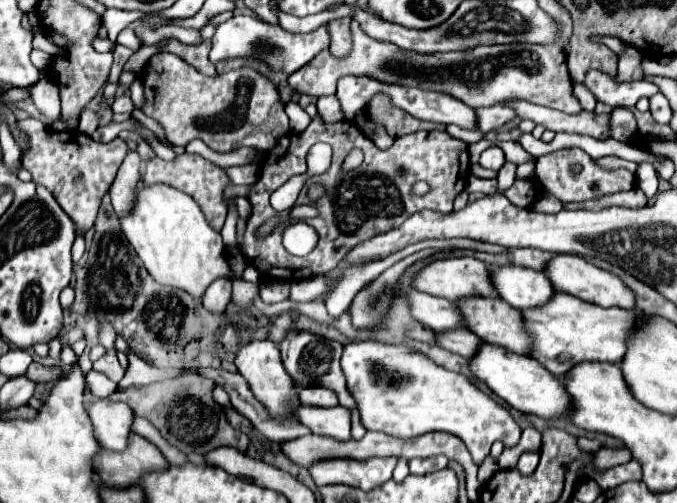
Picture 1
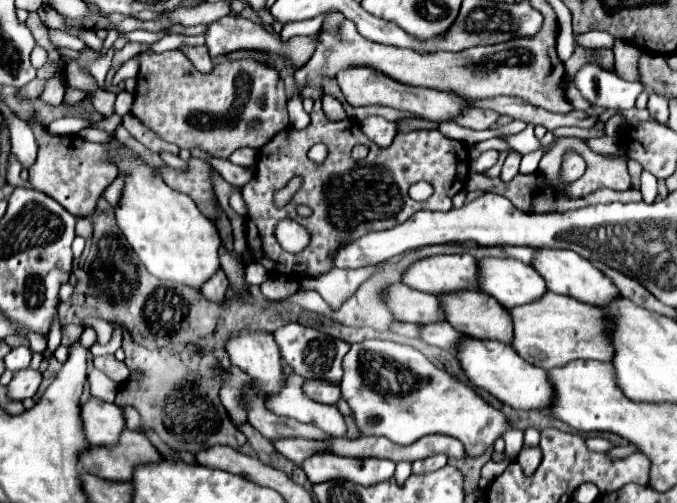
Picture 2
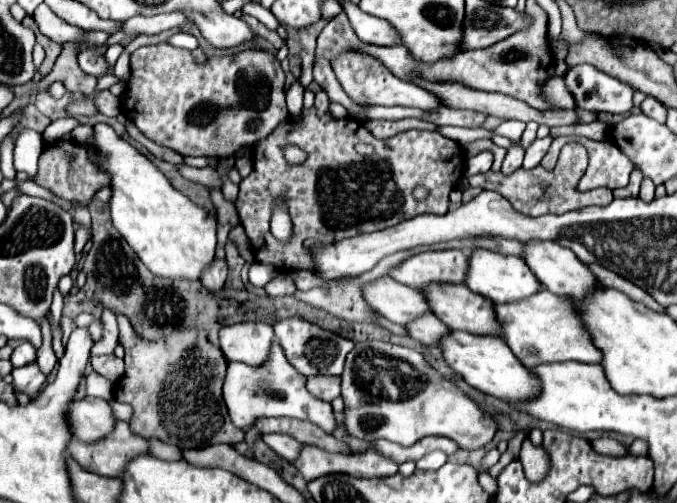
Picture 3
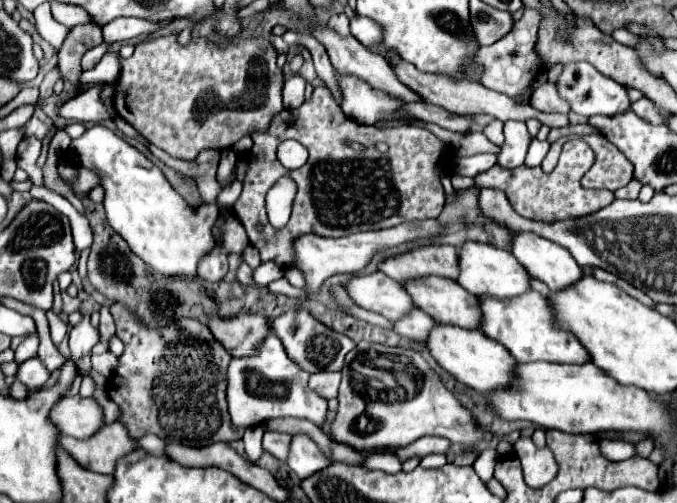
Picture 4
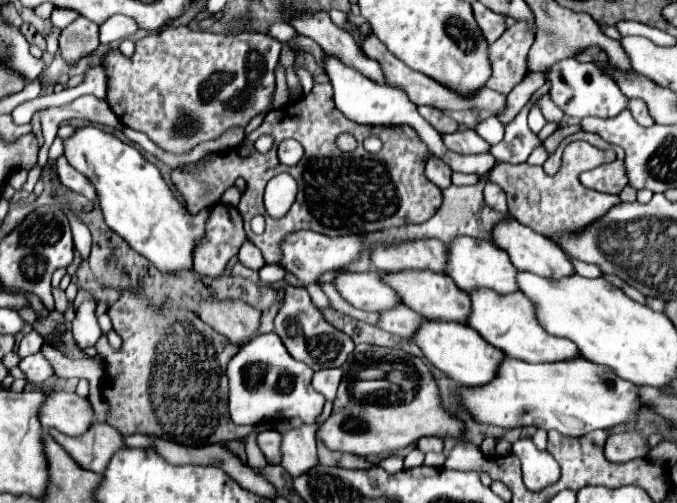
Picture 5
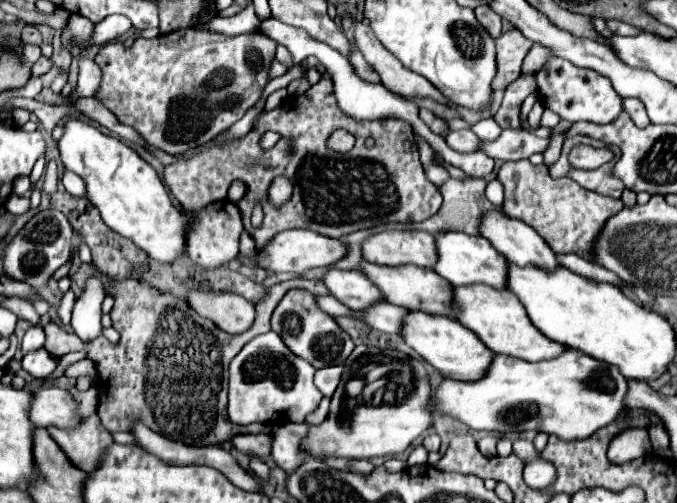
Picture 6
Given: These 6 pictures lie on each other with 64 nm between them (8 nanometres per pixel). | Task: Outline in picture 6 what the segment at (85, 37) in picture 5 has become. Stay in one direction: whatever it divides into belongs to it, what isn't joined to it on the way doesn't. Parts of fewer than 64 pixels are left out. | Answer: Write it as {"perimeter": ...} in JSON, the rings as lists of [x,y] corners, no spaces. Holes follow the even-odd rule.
{"perimeter":[[[72,14],[68,20],[68,30],[62,32],[62,44],[68,48],[70,40],[76,40],[82,44],[82,48],[86,48],[86,40],[92,36],[92,32],[94,32],[94,24],[88,18],[80,14]]]}

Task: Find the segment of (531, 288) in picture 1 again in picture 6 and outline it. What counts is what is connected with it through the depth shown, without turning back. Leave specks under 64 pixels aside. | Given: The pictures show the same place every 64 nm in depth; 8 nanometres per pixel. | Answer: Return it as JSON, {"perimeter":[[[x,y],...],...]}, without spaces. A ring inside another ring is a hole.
{"perimeter":[[[438,232],[436,236],[436,264],[434,272],[446,278],[450,284],[488,284],[494,288],[504,288],[504,272],[506,272],[506,258],[500,256],[488,240],[482,236],[470,236],[464,232]]]}

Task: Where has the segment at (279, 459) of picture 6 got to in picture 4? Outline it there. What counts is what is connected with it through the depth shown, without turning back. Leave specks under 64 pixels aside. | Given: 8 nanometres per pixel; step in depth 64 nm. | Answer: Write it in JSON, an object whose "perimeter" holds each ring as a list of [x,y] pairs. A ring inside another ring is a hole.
{"perimeter":[[[296,434],[292,436],[292,442],[290,442],[290,454],[288,454],[288,460],[286,464],[290,466],[292,472],[296,472],[298,478],[304,478],[304,476],[312,476],[312,472],[318,472],[320,468],[326,468],[330,466],[334,460],[326,458],[318,446],[314,444],[314,440],[306,434]]]}

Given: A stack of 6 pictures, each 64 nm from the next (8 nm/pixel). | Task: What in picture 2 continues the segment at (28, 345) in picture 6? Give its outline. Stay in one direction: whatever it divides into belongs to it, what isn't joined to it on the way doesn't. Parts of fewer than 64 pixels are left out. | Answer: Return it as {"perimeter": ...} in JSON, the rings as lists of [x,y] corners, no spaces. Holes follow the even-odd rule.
{"perimeter":[[[18,346],[18,348],[14,348],[14,350],[4,358],[6,368],[12,370],[12,372],[30,366],[30,360],[32,360],[32,350],[30,350],[28,346]]]}

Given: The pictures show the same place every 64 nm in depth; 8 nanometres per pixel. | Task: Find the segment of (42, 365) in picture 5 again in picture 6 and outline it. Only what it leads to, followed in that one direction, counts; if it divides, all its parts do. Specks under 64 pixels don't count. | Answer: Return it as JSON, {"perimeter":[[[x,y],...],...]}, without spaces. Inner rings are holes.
{"perimeter":[[[40,348],[40,350],[28,352],[28,354],[24,356],[22,368],[24,368],[26,372],[30,372],[34,378],[44,378],[44,376],[48,376],[48,374],[54,372],[56,360],[54,360],[44,348]]]}

